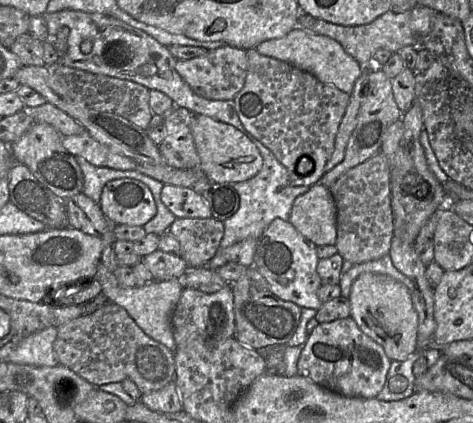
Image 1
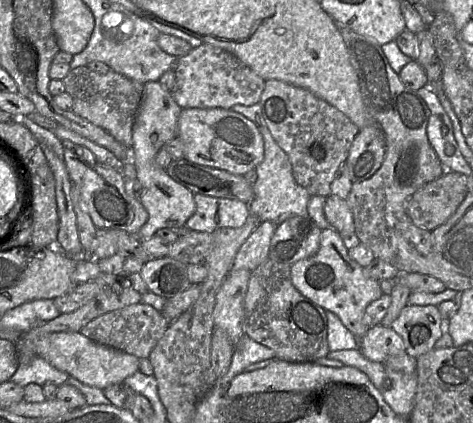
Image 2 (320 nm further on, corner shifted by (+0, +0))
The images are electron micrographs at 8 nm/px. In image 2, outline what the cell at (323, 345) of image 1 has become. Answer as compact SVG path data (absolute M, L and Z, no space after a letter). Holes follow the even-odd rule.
M375 325L359 338L358 350L369 360L384 363L389 357L405 352L403 339L391 327Z

